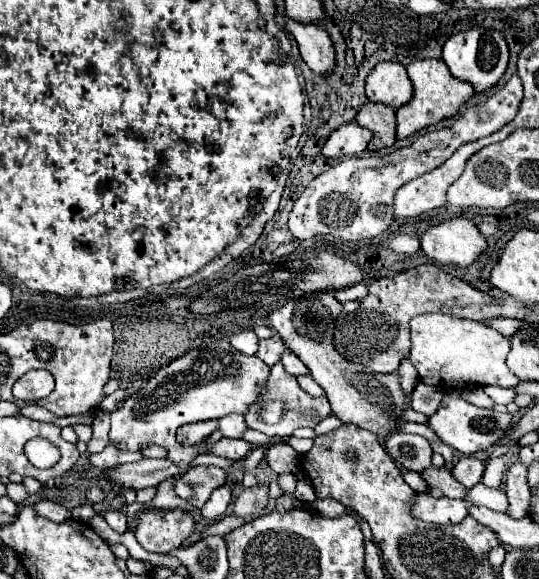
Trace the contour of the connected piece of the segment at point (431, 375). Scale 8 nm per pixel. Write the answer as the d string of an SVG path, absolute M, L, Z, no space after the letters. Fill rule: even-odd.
M419 314L411 318L411 364L417 368L421 382L435 388L465 386L501 386L515 388L517 376L505 364L509 338L477 320L465 320L447 314Z

